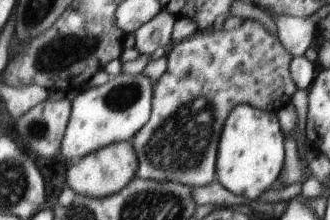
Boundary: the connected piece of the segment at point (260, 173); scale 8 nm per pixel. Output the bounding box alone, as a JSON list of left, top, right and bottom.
[215,103,284,201]

